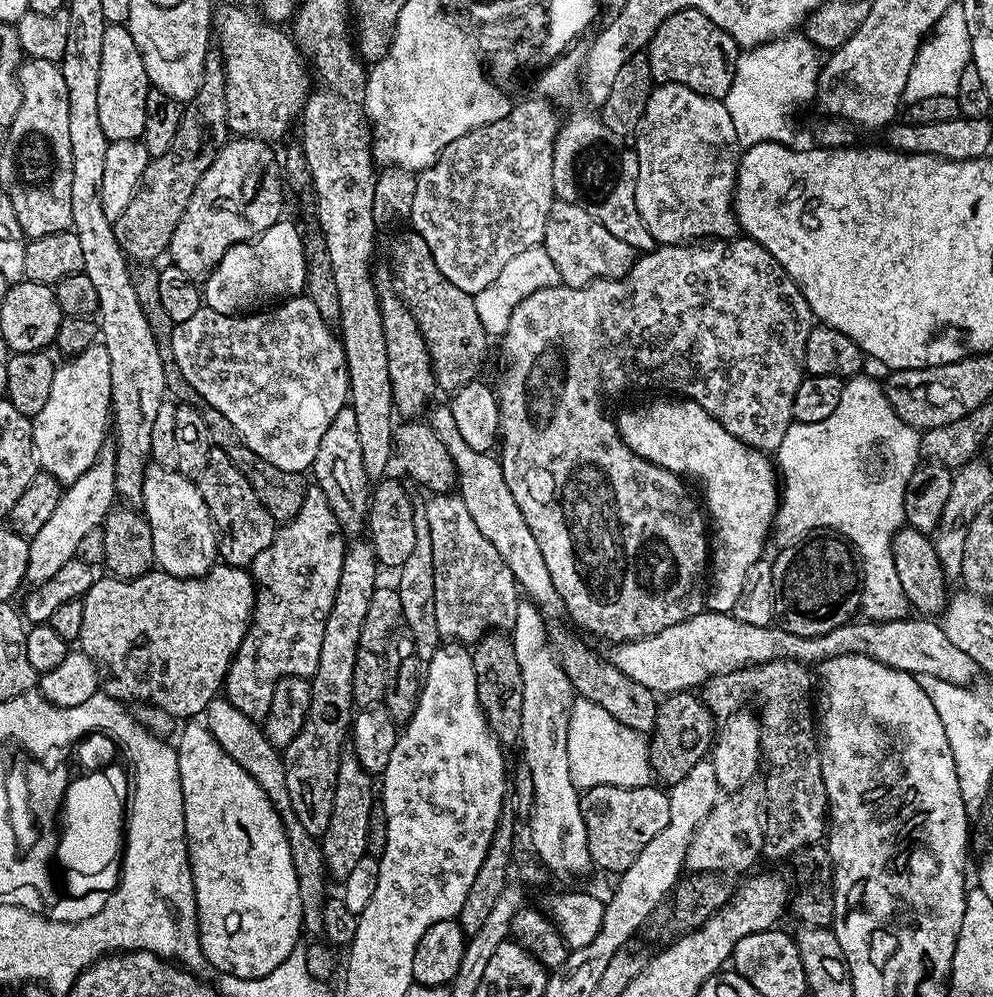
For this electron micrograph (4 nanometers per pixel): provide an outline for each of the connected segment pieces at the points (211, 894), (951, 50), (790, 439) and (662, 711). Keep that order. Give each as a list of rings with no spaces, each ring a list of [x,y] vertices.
[[[188,722],[184,729],[179,729],[180,744],[176,748],[178,754],[178,770],[182,782],[182,798],[184,799],[184,821],[186,822],[186,838],[188,839],[188,861],[192,867],[192,881],[194,882],[194,894],[196,895],[196,921],[200,927],[200,945],[205,961],[209,965],[221,968],[221,973],[229,976],[238,976],[245,980],[262,978],[270,974],[301,943],[303,912],[302,902],[299,901],[298,878],[295,877],[294,864],[290,856],[290,843],[287,842],[286,830],[279,818],[270,798],[263,792],[263,788],[255,781],[252,774],[223,752],[222,746],[211,736],[211,732],[204,722]]]
[[[954,2],[942,14],[931,35],[921,44],[916,55],[916,65],[910,70],[910,78],[906,78],[903,103],[909,105],[922,98],[934,98],[934,94],[955,96],[959,89],[959,78],[971,59],[972,47],[964,6],[963,3]]]
[[[861,374],[844,380],[842,398],[839,400],[834,414],[830,414],[830,418],[825,418],[820,424],[818,422],[808,422],[806,424],[793,422],[788,427],[786,438],[782,438],[780,447],[774,454],[775,461],[778,463],[779,475],[782,477],[782,495],[780,506],[776,510],[774,540],[777,540],[777,545],[780,546],[793,544],[795,540],[803,540],[805,536],[815,533],[817,530],[831,530],[833,533],[843,536],[852,545],[861,565],[866,569],[866,612],[868,608],[867,619],[872,622],[879,622],[883,619],[902,620],[906,616],[906,612],[900,609],[900,604],[902,605],[902,601],[904,600],[904,591],[902,590],[902,582],[898,580],[898,574],[894,568],[892,539],[896,537],[896,533],[905,527],[906,524],[904,518],[906,490],[908,489],[908,483],[914,474],[914,470],[922,460],[920,438],[921,433],[917,429],[910,427],[906,422],[902,422],[902,418],[898,418],[894,406],[890,406],[888,395],[884,393],[884,384],[881,381],[871,380],[867,374]]]
[[[695,691],[667,693],[656,705],[656,722],[652,727],[650,739],[647,741],[653,777],[664,786],[682,782],[682,778],[686,778],[686,774],[690,774],[690,770],[694,770],[694,766],[698,766],[698,762],[711,753],[717,735],[717,717],[712,715],[712,711]]]

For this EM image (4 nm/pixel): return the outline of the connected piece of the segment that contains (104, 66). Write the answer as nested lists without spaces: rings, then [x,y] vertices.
[[[108,24],[102,34],[102,62],[98,74],[98,118],[102,122],[102,134],[111,142],[114,140],[139,140],[146,126],[146,98],[150,91],[146,66],[130,30],[123,24]]]

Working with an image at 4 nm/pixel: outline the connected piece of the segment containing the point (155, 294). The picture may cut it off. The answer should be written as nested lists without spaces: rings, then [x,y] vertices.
[[[136,266],[132,268],[134,295],[138,298],[138,306],[142,306],[142,314],[146,314],[146,323],[150,325],[150,334],[154,334],[154,338],[158,342],[158,354],[162,358],[167,391],[171,395],[173,392],[177,396],[177,398],[175,397],[177,401],[199,406],[202,418],[210,430],[212,446],[222,450],[222,454],[226,454],[226,458],[230,458],[230,462],[234,462],[234,466],[238,466],[238,470],[244,475],[246,482],[250,482],[254,494],[258,494],[258,502],[262,502],[262,506],[266,506],[266,510],[276,521],[292,520],[294,514],[298,514],[298,509],[302,506],[302,498],[308,493],[310,487],[309,481],[304,481],[305,473],[282,470],[279,466],[274,466],[274,462],[266,462],[266,458],[254,454],[254,450],[250,450],[250,446],[246,446],[242,434],[238,434],[238,430],[234,430],[234,422],[230,422],[230,418],[226,418],[226,414],[222,414],[222,410],[214,410],[214,406],[205,404],[202,394],[198,394],[198,390],[194,390],[194,386],[190,386],[190,382],[186,382],[186,378],[182,378],[182,370],[178,370],[178,362],[174,362],[174,350],[172,349],[174,325],[170,314],[166,314],[166,310],[162,306],[162,298],[158,291],[159,277],[160,273],[155,267]]]

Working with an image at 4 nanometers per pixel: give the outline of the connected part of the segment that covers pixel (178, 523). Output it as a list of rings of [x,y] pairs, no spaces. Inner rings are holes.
[[[149,467],[144,473],[144,498],[142,511],[154,538],[154,558],[159,571],[169,572],[178,578],[194,578],[204,575],[218,563],[218,533],[212,515],[202,498],[197,481],[170,468]]]

